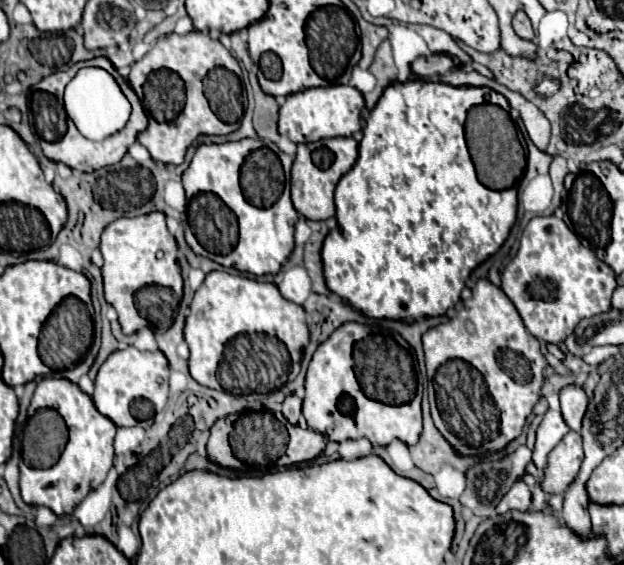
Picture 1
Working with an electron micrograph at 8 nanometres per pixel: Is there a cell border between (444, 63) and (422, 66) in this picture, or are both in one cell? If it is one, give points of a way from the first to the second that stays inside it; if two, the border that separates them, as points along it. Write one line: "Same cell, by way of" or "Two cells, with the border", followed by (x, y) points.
Same cell, by way of (433, 66)

